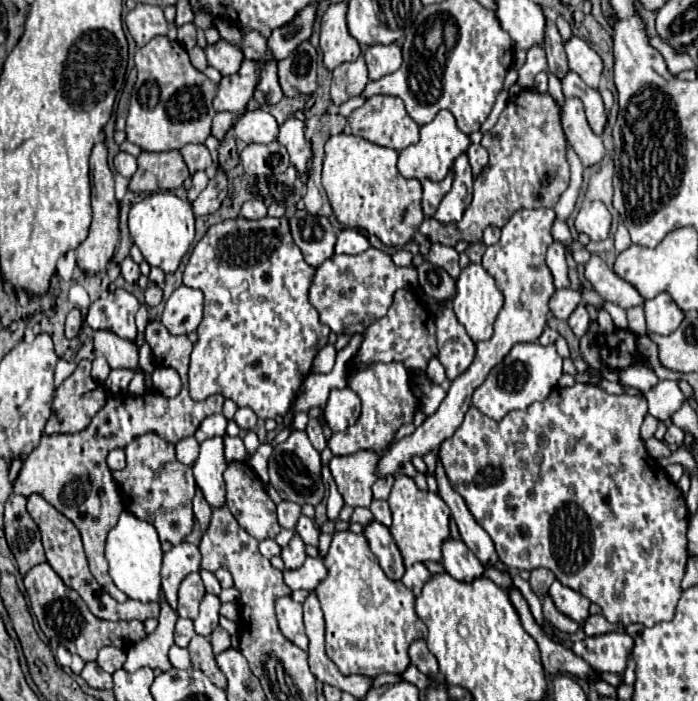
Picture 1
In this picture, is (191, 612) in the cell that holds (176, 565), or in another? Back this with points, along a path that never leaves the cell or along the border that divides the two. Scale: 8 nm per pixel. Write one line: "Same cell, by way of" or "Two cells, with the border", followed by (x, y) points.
Two cells, with the border (178, 609), (177, 595), (178, 590), (180, 589), (180, 584), (184, 581), (184, 578), (186, 578), (186, 576), (189, 576), (193, 573), (198, 573)

